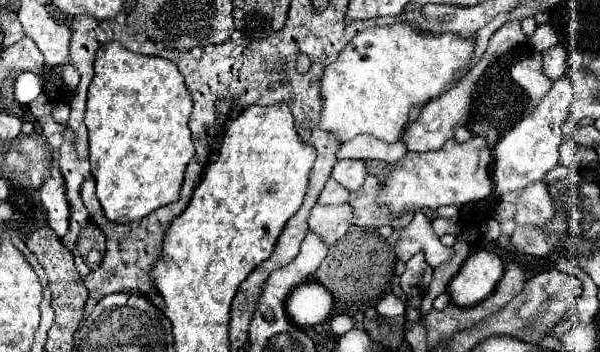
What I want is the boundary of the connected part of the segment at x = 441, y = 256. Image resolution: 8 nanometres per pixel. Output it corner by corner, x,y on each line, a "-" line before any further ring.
414,212
414,220
400,232
400,238
394,246
396,256
400,260
410,260
416,252
424,250
426,262
432,268
438,268
442,262
446,262
452,256
452,248
446,248
440,244
440,240
434,236
430,220
422,212

